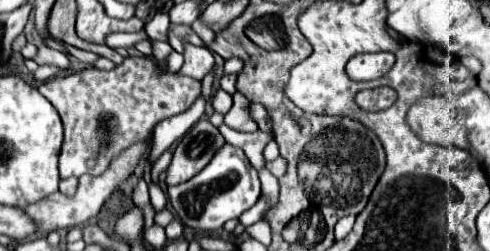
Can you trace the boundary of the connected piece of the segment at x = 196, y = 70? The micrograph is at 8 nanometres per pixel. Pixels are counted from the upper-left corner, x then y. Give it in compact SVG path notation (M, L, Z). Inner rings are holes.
M185 42L183 56L185 56L185 64L181 68L181 74L191 76L191 78L201 78L203 80L203 76L215 64L215 58L213 58L213 54L209 52L207 46L193 46L193 44Z

